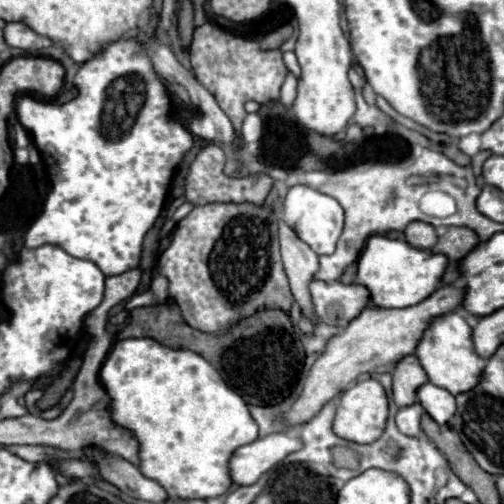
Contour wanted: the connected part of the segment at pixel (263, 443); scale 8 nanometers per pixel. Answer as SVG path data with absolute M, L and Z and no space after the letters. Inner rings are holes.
M276 432L266 438L258 438L254 444L246 444L232 454L230 478L238 486L254 484L264 472L298 448L302 448L302 442L290 432Z

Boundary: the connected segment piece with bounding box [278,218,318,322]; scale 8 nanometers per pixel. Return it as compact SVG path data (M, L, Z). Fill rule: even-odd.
M278 218L278 234L280 234L282 264L284 264L286 276L290 280L292 296L300 304L302 312L312 322L316 322L310 292L308 292L308 282L314 278L314 274L318 270L318 256L306 242L298 240L294 230L282 218Z

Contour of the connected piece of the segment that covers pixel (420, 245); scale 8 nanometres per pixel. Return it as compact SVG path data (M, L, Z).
M412 222L406 230L404 230L404 238L410 246L418 248L418 250L430 250L436 244L436 234L434 234L434 226L424 224L424 222Z

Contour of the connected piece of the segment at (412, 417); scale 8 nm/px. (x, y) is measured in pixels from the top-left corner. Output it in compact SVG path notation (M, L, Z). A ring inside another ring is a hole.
M416 402L412 406L400 408L396 414L396 426L402 434L406 436L422 436L422 428L420 428L420 416L422 416L424 408Z

